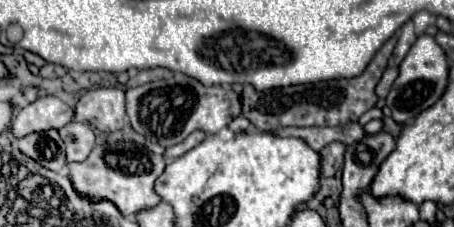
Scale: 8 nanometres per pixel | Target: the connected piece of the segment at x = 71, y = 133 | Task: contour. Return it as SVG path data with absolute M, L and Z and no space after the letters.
M72 120L66 126L62 126L58 132L66 144L68 162L80 162L88 158L90 150L94 148L94 132L88 124Z

